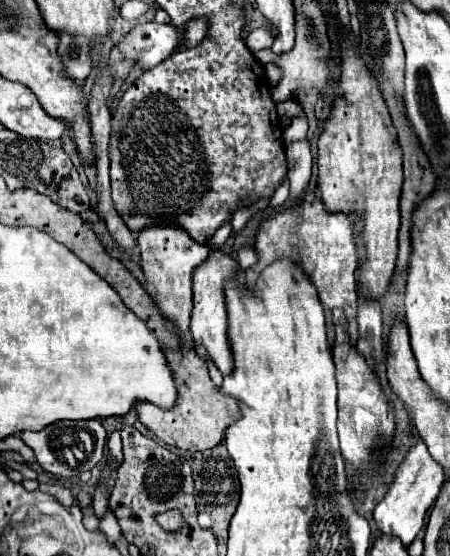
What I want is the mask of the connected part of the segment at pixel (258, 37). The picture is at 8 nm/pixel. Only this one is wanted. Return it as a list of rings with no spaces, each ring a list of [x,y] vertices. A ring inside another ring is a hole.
[[[263,28],[253,30],[252,41],[248,41],[247,46],[251,51],[269,48],[269,46],[271,46],[271,38],[273,38],[273,36],[271,36],[267,30],[263,30]]]

